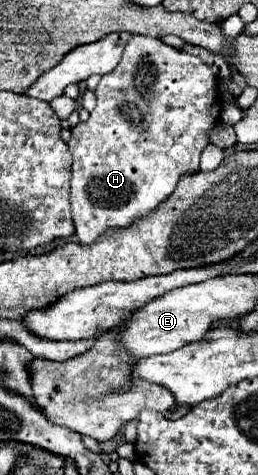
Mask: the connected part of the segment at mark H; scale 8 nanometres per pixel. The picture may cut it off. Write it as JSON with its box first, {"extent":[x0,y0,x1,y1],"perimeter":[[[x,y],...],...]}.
{"extent":[68,36,222,246],"perimeter":[[[132,36],[128,40],[120,64],[110,74],[104,74],[100,78],[100,82],[98,82],[98,86],[96,86],[94,92],[96,92],[96,98],[98,98],[96,108],[90,112],[90,118],[84,124],[76,124],[70,130],[72,132],[72,138],[68,140],[70,154],[74,156],[74,166],[72,166],[72,194],[70,194],[72,218],[74,218],[78,242],[82,246],[94,244],[98,240],[98,236],[106,234],[108,230],[130,228],[132,224],[148,218],[176,190],[176,184],[178,184],[178,180],[182,176],[196,172],[198,170],[198,162],[200,162],[200,154],[210,144],[210,132],[220,122],[220,108],[222,108],[222,100],[220,100],[220,94],[218,94],[218,88],[216,88],[216,76],[210,72],[210,66],[206,66],[200,58],[196,58],[192,54],[186,54],[182,50],[176,50],[176,48],[164,44],[162,40],[148,38],[148,36]]]}

